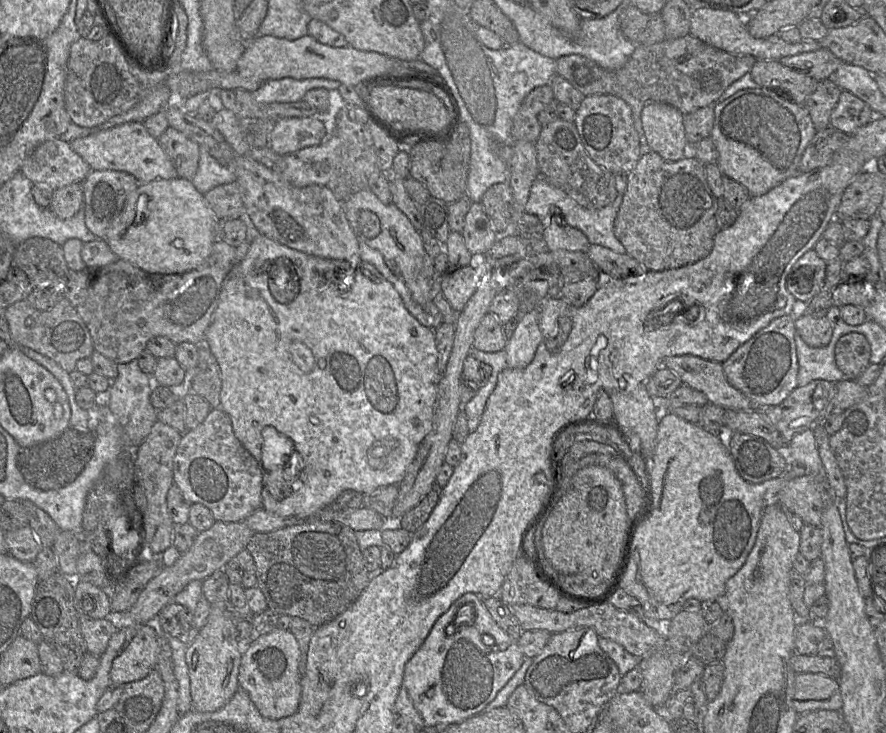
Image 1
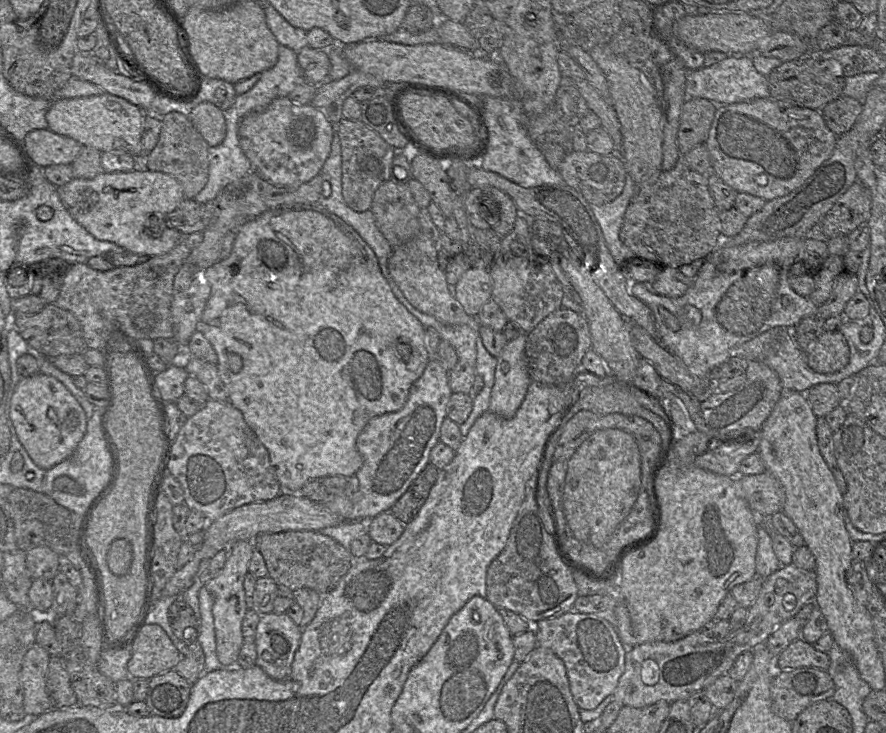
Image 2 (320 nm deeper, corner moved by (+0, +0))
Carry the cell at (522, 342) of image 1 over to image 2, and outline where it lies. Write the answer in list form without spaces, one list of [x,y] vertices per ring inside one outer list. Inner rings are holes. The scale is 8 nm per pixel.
[[[526,333],[508,341],[497,357],[495,382],[489,411],[502,418],[512,418],[521,406],[532,382],[527,369]]]

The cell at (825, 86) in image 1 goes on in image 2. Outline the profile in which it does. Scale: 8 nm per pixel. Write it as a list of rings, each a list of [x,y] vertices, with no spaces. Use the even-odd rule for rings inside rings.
[[[841,95],[819,111],[822,113],[827,127],[839,137],[851,130],[862,110],[862,102]]]

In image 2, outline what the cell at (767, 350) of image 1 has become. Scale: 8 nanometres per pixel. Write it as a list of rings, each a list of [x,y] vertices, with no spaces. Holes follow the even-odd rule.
[[[747,359],[745,381],[733,390],[713,390],[700,402],[700,410],[691,428],[711,438],[744,438],[757,434],[771,414],[784,389],[777,373],[759,359]]]

